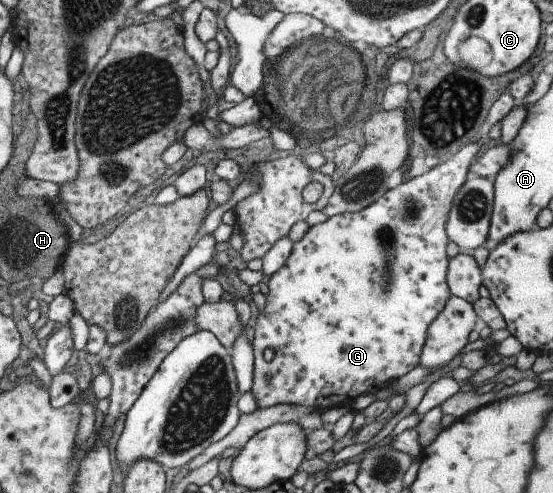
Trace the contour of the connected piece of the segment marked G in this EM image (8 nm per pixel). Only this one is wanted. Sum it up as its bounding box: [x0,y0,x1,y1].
[251,142,481,412]

